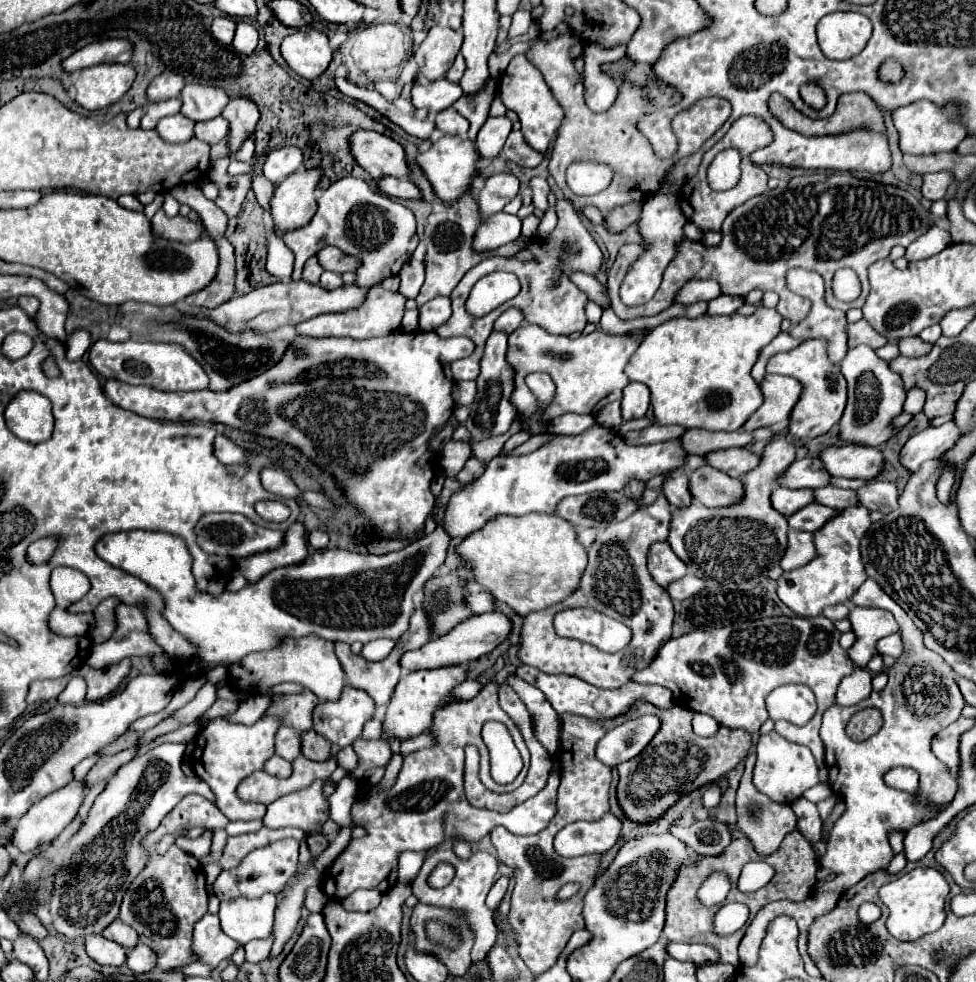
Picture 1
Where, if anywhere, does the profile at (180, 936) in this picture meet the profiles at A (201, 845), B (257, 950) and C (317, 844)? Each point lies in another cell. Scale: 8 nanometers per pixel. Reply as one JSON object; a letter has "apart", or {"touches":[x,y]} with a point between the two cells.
{"A":{"touches":[186,852]},"B":"apart","C":"apart"}

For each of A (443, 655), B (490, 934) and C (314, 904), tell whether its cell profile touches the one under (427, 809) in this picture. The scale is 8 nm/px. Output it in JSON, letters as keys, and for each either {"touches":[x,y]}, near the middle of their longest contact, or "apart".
{"A":"apart","B":{"touches":[437,847]},"C":{"touches":[325,893]}}

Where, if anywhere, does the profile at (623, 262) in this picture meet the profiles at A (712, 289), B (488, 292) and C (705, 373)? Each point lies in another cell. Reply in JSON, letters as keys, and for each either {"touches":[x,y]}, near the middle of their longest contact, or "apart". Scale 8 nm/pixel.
{"A":{"touches":[697,278]},"B":"apart","C":{"touches":[779,313]}}

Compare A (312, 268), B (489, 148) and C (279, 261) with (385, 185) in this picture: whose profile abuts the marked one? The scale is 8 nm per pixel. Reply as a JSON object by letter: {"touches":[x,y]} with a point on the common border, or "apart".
{"A":"apart","B":"apart","C":"apart"}

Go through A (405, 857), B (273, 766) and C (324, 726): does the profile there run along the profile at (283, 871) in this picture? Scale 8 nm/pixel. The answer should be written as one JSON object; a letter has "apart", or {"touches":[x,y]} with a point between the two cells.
{"A":"apart","B":"apart","C":"apart"}

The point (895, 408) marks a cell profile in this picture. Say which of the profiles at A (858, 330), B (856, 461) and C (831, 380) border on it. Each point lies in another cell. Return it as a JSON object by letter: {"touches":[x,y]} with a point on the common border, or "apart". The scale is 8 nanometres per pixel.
{"A":{"touches":[863,344]},"B":{"touches":[864,444]},"C":{"touches":[842,372]}}

